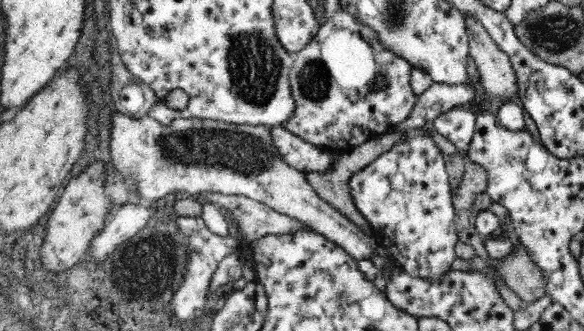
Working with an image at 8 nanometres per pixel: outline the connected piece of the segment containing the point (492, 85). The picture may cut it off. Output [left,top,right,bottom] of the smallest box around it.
[467,19,519,104]

